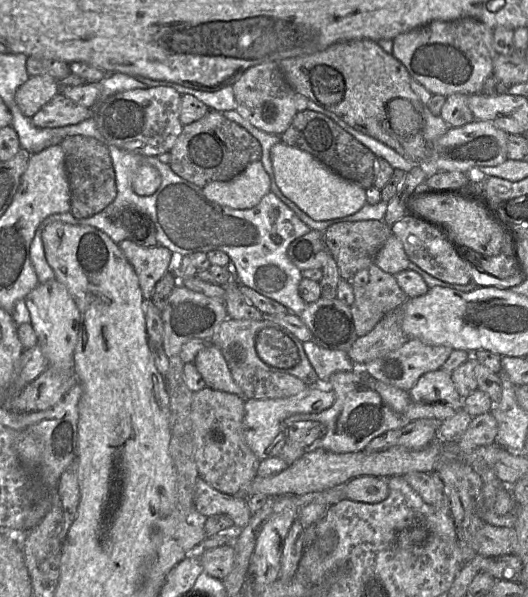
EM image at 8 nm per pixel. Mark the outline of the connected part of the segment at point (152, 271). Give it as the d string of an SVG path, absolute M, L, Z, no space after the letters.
M125 239L118 245L134 268L142 295L146 300L151 298L156 283L166 273L171 272L175 259L180 259L182 256L160 245L146 248L129 239Z

